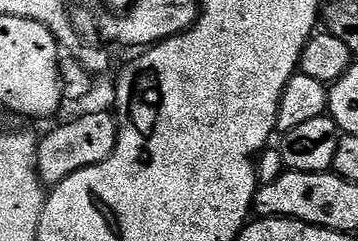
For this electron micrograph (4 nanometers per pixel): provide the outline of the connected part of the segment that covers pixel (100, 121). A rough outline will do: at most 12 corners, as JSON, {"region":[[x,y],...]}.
{"region":[[89,111],[40,136],[46,185],[115,153],[117,116]]}

